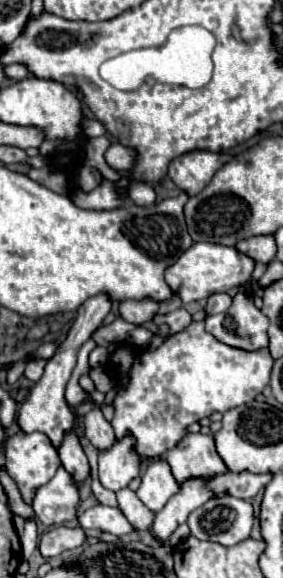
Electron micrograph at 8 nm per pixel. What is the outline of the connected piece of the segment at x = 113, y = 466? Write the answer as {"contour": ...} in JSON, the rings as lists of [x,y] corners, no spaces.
{"contour":[[[131,437],[115,441],[109,451],[99,453],[99,481],[105,489],[121,491],[139,477],[141,459],[131,453]]]}

